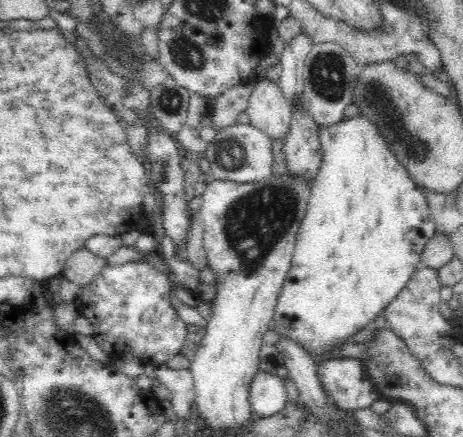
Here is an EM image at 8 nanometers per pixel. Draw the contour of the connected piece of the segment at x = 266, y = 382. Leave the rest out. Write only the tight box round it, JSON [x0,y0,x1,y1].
[248,370,289,416]

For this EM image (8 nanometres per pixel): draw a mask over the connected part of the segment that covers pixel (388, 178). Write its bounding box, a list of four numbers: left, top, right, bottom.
[273,117,435,366]

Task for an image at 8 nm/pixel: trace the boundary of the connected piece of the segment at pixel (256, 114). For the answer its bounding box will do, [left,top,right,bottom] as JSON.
[245,79,292,139]

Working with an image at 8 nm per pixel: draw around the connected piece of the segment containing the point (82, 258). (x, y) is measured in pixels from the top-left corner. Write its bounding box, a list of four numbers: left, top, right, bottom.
[62,247,105,289]

